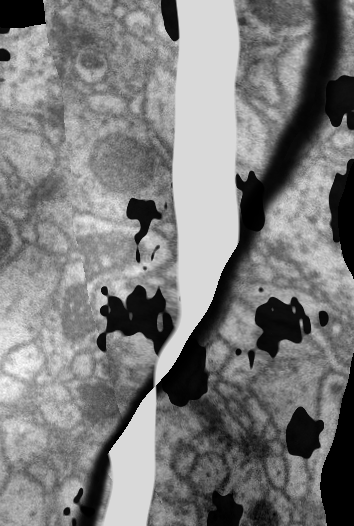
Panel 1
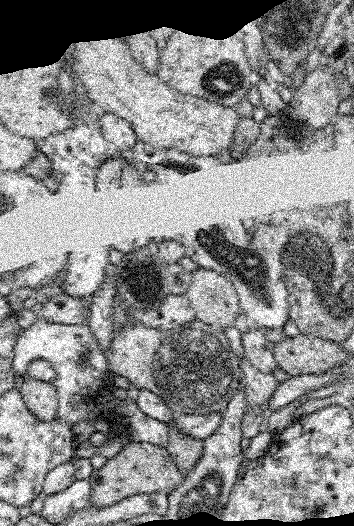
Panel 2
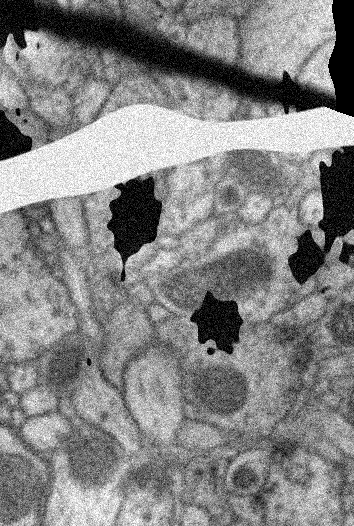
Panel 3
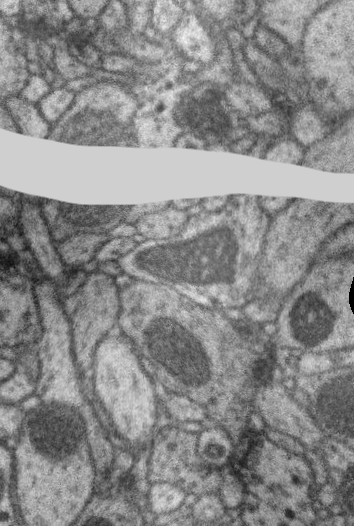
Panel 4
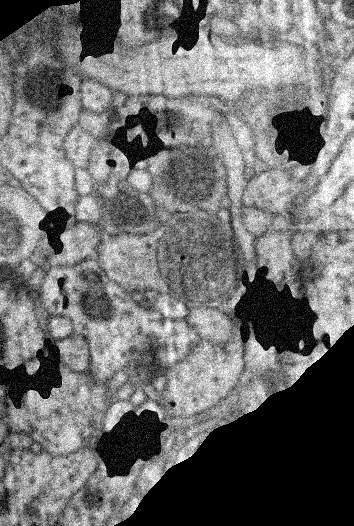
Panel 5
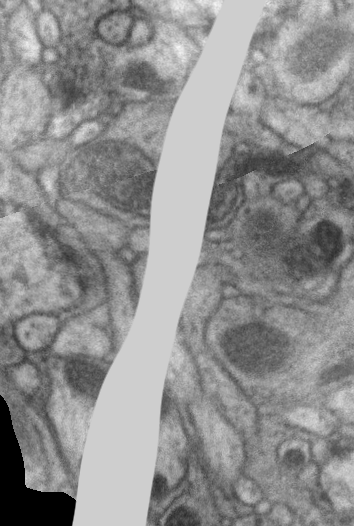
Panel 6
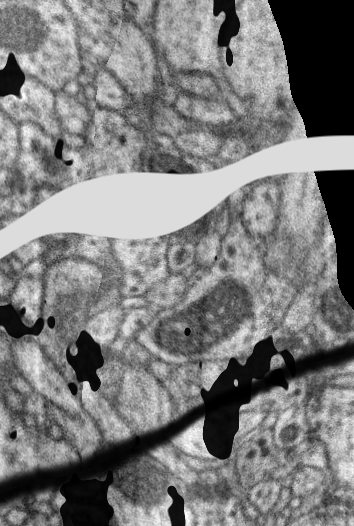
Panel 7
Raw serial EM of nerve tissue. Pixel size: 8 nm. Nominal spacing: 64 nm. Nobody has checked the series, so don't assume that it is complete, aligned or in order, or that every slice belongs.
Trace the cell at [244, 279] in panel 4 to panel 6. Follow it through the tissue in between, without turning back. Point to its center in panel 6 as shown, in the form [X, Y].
[330, 231]

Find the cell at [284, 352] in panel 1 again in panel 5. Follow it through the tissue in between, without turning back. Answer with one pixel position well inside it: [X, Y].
[214, 325]

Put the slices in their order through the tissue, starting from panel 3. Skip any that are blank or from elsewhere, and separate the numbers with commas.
3, 7, 4, 1, 2, 6, 5

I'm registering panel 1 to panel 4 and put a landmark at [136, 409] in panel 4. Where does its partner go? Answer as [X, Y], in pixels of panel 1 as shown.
[162, 106]

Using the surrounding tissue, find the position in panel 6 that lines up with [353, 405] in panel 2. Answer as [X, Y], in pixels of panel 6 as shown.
[78, 315]

